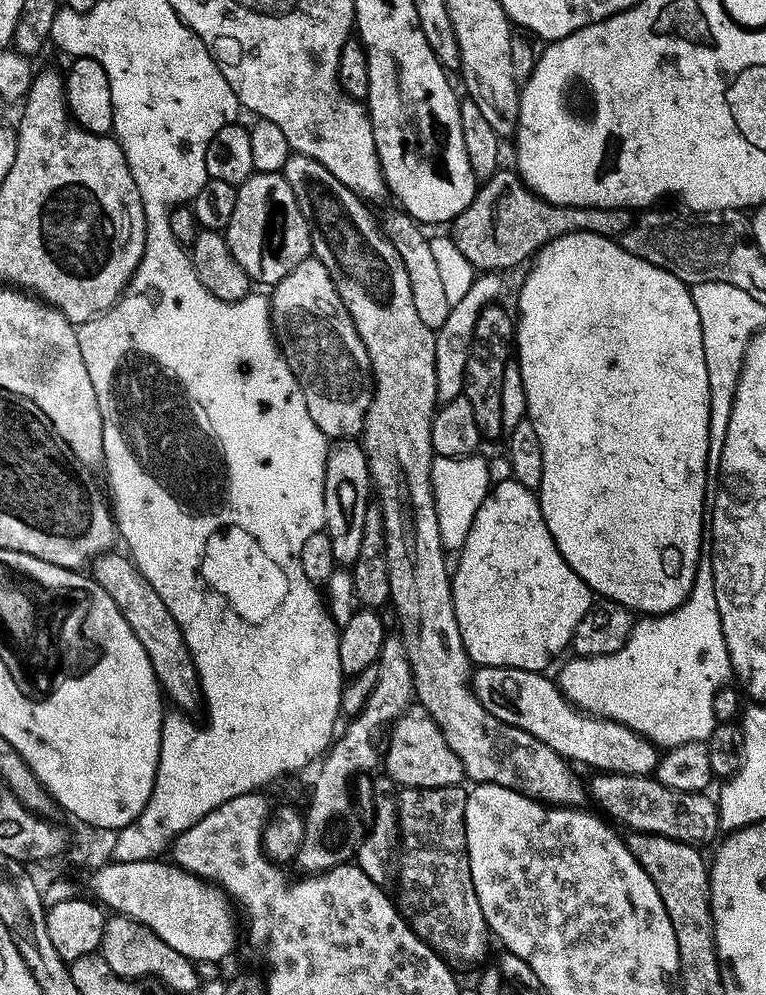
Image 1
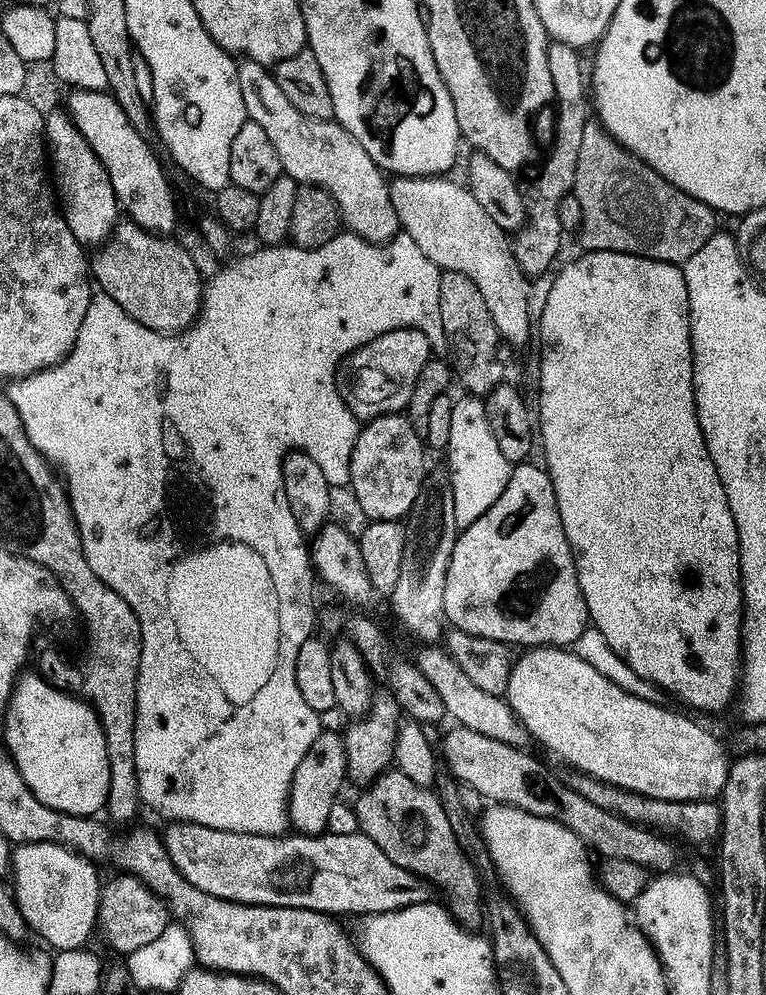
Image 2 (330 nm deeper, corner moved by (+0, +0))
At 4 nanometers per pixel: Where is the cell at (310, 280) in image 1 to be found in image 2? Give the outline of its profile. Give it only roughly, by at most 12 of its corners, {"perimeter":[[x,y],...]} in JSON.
{"perimeter":[[417,328],[366,345],[368,376],[340,393],[361,422],[400,414],[433,359]]}

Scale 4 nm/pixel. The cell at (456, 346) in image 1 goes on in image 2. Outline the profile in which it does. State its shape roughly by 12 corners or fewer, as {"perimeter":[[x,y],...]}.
{"perimeter":[[598,122],[579,147],[581,249],[683,266],[717,213]]}

